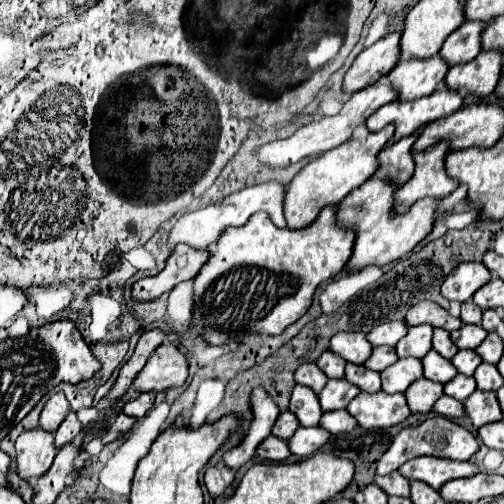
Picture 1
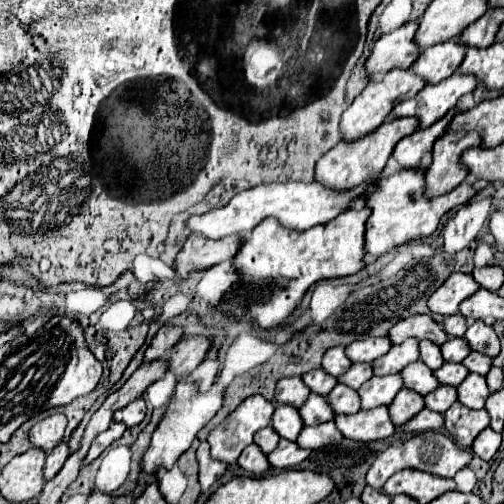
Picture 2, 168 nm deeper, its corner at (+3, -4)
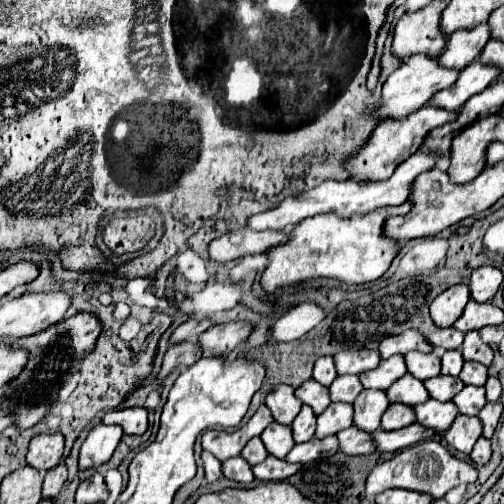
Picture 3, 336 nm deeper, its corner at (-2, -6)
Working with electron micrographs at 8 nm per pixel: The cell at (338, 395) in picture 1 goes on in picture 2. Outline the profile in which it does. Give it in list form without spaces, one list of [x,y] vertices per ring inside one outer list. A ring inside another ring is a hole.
[[[312,394],[306,400],[306,404],[300,408],[300,412],[302,412],[302,420],[306,426],[314,426],[316,422],[326,422],[334,418],[334,410],[330,402],[326,400],[326,396],[320,396],[320,394]]]

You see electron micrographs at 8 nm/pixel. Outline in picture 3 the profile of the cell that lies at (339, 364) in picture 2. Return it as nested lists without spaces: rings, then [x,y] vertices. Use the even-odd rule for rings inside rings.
[[[323,356],[315,362],[315,370],[313,370],[313,380],[317,380],[323,386],[331,386],[331,382],[335,380],[335,364],[331,356]]]

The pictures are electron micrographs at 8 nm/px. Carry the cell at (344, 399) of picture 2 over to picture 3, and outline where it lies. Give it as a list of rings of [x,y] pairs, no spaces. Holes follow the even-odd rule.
[[[345,402],[329,404],[327,410],[321,416],[317,416],[315,438],[327,438],[331,434],[337,434],[339,430],[345,430],[345,428],[353,426],[351,410],[353,410],[353,406],[345,404]]]

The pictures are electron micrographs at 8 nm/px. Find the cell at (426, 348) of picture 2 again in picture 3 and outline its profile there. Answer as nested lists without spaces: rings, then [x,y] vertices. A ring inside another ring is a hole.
[[[407,352],[405,354],[405,364],[407,364],[407,372],[425,382],[429,378],[439,376],[439,354],[437,352],[429,352],[429,354],[421,354],[421,352]]]

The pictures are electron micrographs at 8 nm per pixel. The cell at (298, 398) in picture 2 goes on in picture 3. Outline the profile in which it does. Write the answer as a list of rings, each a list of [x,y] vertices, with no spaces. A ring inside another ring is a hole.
[[[275,386],[275,390],[271,390],[267,394],[265,406],[271,410],[275,422],[289,426],[295,416],[299,414],[301,406],[299,406],[299,398],[295,398],[295,390],[291,390],[291,386]]]

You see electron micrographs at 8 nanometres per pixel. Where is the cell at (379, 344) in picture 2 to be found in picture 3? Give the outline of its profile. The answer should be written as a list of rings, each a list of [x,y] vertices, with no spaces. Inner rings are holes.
[[[343,350],[337,352],[333,356],[335,360],[335,370],[337,376],[345,376],[345,374],[363,374],[367,370],[377,368],[377,364],[381,362],[377,350]]]

